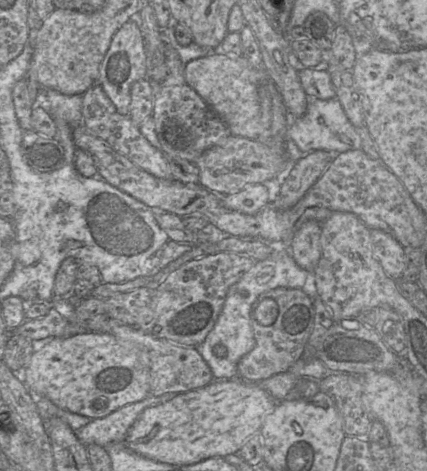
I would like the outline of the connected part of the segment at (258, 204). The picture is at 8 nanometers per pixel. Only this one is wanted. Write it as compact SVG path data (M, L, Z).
M261 183L250 184L237 193L220 196L226 208L250 215L269 203L268 189Z

